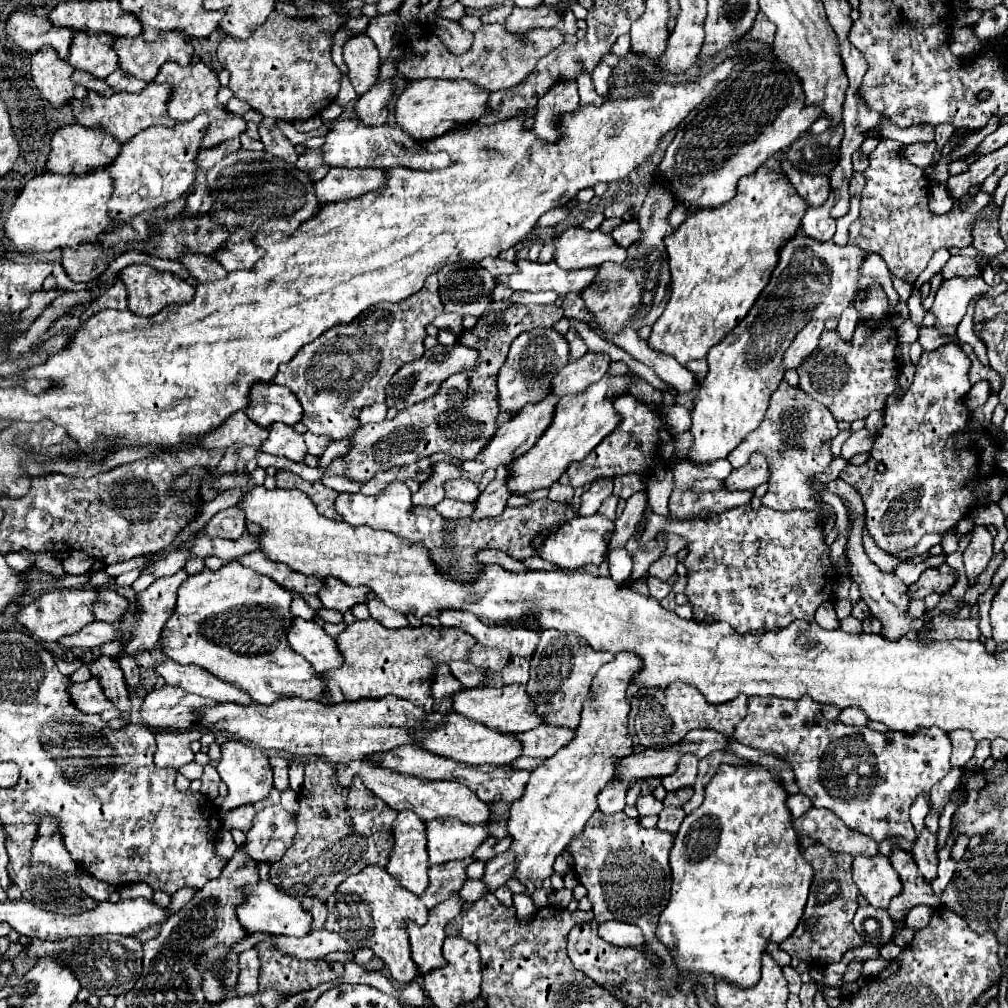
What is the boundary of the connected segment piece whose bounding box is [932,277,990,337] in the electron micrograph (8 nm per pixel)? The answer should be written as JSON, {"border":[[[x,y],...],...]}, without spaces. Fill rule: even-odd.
{"border":[[[952,277],[948,281],[942,281],[932,305],[932,313],[938,319],[938,329],[944,331],[944,335],[954,337],[956,327],[962,321],[970,299],[980,297],[988,289],[990,287],[984,283],[982,277],[970,277],[970,279]]]}

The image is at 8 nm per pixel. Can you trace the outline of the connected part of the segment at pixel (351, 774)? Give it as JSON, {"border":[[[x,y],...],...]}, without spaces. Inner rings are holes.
{"border":[[[365,760],[336,763],[334,771],[343,787],[350,786],[353,778],[358,775],[362,779],[362,783],[366,787],[370,787],[370,791],[374,791],[372,795],[376,795],[378,799],[382,799],[388,807],[392,807],[396,811],[408,809],[426,821],[436,819],[436,817],[456,817],[456,787],[444,787],[444,783],[440,783],[440,781],[430,781],[430,779],[420,779],[414,775],[396,773],[390,769],[384,769],[382,765],[375,762]]]}

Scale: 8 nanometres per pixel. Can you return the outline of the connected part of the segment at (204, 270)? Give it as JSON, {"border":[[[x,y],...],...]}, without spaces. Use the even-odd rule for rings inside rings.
{"border":[[[184,253],[180,256],[179,262],[183,263],[199,282],[212,282],[228,275],[228,272],[218,262],[202,254],[198,257],[198,254]]]}

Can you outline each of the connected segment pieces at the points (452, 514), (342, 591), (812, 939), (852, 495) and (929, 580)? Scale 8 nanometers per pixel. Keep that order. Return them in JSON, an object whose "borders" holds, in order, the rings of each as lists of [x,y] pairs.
{"borders":[[[[444,499],[442,503],[436,505],[436,511],[446,517],[446,519],[460,519],[460,517],[470,517],[474,513],[474,503],[464,503],[456,499]]],[[[328,577],[324,587],[320,589],[318,597],[326,609],[336,609],[340,613],[346,613],[354,605],[364,603],[368,593],[370,593],[368,587],[348,587],[346,583],[340,583],[340,579]]],[[[816,843],[804,849],[804,857],[814,867],[810,897],[798,927],[786,941],[780,943],[780,949],[790,957],[798,957],[814,967],[826,967],[840,961],[848,949],[860,947],[864,943],[852,925],[852,917],[858,909],[858,887],[852,881],[852,855],[832,853],[828,847]]],[[[842,479],[830,481],[830,483],[826,485],[826,489],[828,489],[830,493],[836,493],[838,497],[848,499],[848,503],[852,505],[852,533],[850,533],[850,539],[848,539],[846,557],[848,557],[848,563],[850,563],[850,567],[852,567],[852,571],[850,571],[850,573],[852,573],[852,581],[856,581],[856,583],[860,585],[862,601],[868,605],[872,617],[876,617],[876,619],[882,623],[880,635],[882,635],[884,639],[888,639],[888,641],[890,641],[890,639],[894,641],[894,639],[904,637],[908,631],[920,631],[920,629],[924,627],[924,617],[914,619],[914,617],[908,615],[908,605],[910,605],[908,585],[906,585],[902,579],[898,579],[896,575],[880,571],[880,569],[868,559],[868,555],[866,555],[866,551],[864,551],[864,547],[862,547],[862,521],[864,521],[866,511],[864,511],[864,503],[862,503],[862,499],[860,499],[860,493],[858,493],[852,485],[844,483]]],[[[926,569],[926,571],[922,573],[922,577],[920,577],[914,585],[910,585],[912,599],[924,599],[924,597],[930,595],[930,593],[940,593],[940,595],[944,595],[944,593],[948,593],[948,591],[954,587],[954,583],[956,583],[954,571],[950,571],[950,573],[940,573],[940,571],[936,571],[936,569]]]]}

